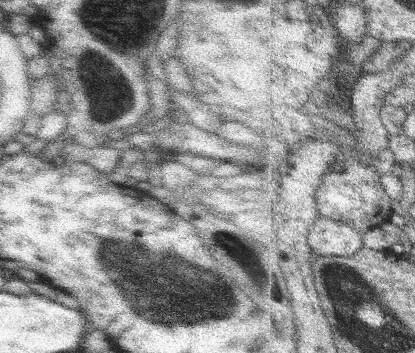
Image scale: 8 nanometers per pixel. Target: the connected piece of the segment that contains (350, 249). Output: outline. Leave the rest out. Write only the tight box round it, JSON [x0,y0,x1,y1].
[309,215,364,257]

